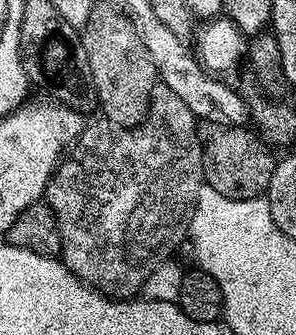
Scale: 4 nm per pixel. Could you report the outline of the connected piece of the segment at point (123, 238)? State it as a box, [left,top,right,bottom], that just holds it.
[43,82,206,300]

